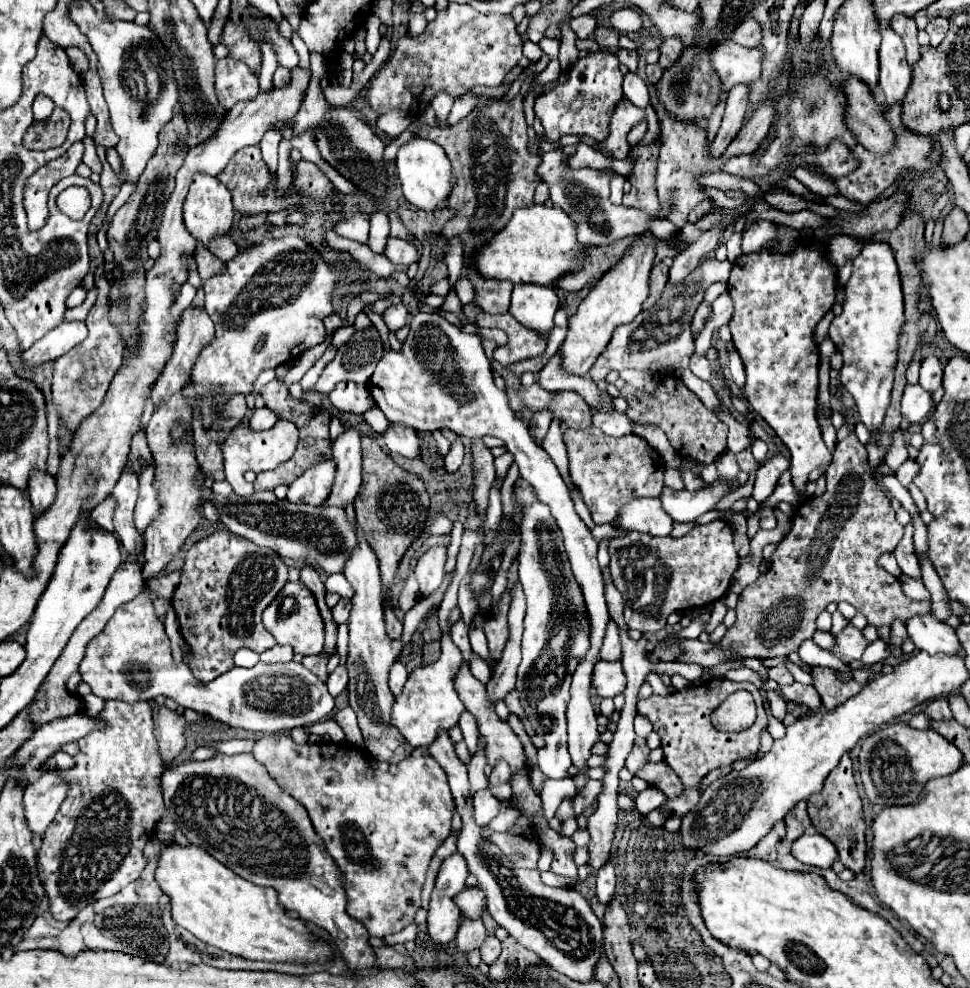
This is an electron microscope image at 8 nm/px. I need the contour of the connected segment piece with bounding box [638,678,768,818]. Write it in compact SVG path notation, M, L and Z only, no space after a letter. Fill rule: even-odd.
M714 678L714 680L702 682L702 686L684 688L684 690L672 692L668 696L652 694L646 700L638 700L638 714L648 718L650 724L654 726L654 732L660 734L664 762L676 772L676 776L684 784L682 796L678 796L674 800L666 798L660 806L660 810L664 814L680 816L680 818L684 818L698 804L700 784L710 770L722 768L722 766L732 766L734 762L738 762L742 758L756 756L756 752L760 750L760 732L768 724L768 716L764 710L764 698L762 698L760 690L752 682L732 682L726 678ZM736 690L748 690L754 696L756 706L758 706L758 718L744 732L718 732L710 722L710 714L720 706L722 700L726 700Z

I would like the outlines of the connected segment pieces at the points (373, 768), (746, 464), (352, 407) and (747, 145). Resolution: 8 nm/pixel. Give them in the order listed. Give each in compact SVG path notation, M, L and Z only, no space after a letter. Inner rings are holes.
M268 734L256 740L252 756L266 766L278 786L294 796L310 814L316 834L324 840L328 854L342 872L342 884L348 896L348 914L362 922L370 936L384 938L400 932L420 908L420 890L436 848L450 836L454 800L448 788L446 772L430 756L428 748L414 752L400 764L378 762L366 750L350 744L296 744L290 734Z
M744 450L744 452L736 454L736 460L738 460L740 470L744 470L744 472L752 472L754 466L756 466L756 460L754 460L754 456L752 456L750 450Z
M352 381L339 382L328 396L333 406L342 412L362 414L376 406L368 386Z
M766 102L760 106L760 110L742 126L742 130L738 132L736 140L726 148L724 158L732 158L738 154L746 154L752 152L768 134L770 122L772 122L772 104Z

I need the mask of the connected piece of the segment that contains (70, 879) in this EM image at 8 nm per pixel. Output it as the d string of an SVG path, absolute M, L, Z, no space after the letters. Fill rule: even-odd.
M106 700L102 720L108 724L106 730L92 730L80 744L80 752L74 758L74 768L58 770L58 778L68 784L68 796L62 802L54 822L48 826L42 846L38 850L38 862L42 866L42 884L50 902L50 914L58 922L74 920L76 914L94 900L114 896L132 880L138 880L146 860L142 850L154 834L154 822L164 814L162 790L158 776L164 766L158 756L158 744L154 738L152 706L148 702L126 704L122 700Z

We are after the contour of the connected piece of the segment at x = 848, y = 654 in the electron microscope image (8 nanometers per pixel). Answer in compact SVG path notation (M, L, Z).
M848 622L848 626L842 632L834 634L834 638L836 638L836 644L832 648L832 654L838 656L840 662L846 664L846 666L850 662L854 662L854 660L860 660L862 658L862 652L868 646L862 630L854 628L850 622Z

